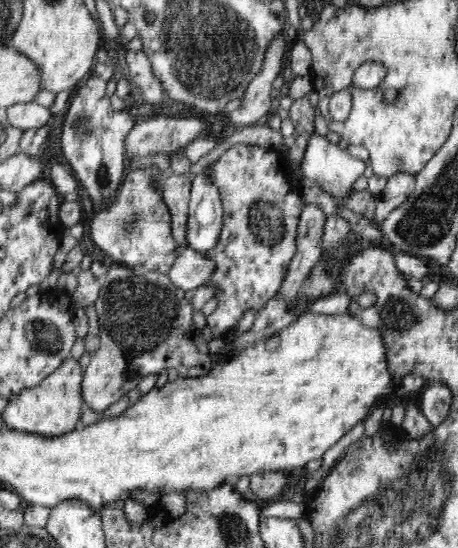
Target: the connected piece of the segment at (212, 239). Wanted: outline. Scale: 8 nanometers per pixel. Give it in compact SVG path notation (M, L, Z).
M197 174L189 199L186 242L192 250L204 253L216 246L223 227L223 204L209 174Z

